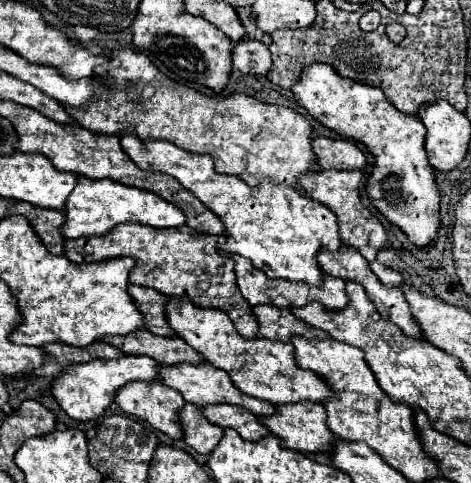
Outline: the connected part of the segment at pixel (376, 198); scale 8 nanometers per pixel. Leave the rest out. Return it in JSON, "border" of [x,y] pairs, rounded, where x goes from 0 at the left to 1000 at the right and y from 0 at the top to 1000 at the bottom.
{"border":[[[686,130],[648,139],[635,172],[618,188],[631,213],[665,246],[728,284],[771,296],[796,325],[788,366],[775,387],[788,424],[826,462],[860,478],[864,495],[881,511],[919,507],[936,470],[936,395],[902,317],[902,259],[881,242],[843,230],[809,184],[728,164],[707,139]]]}

